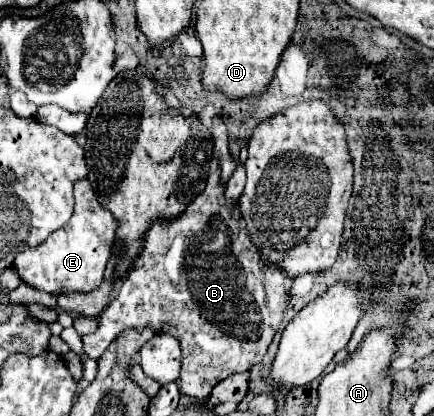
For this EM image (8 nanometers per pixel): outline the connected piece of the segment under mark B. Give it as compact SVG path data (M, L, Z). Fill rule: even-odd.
M215 169L207 179L205 191L185 209L185 213L171 221L153 223L141 257L123 279L117 297L101 313L97 331L81 337L83 349L89 359L97 361L125 329L151 329L153 333L169 333L179 339L183 349L183 369L179 377L181 391L185 395L209 397L211 389L219 381L231 373L245 373L263 359L285 315L291 283L293 281L283 277L281 271L263 267L261 257L247 235L245 219L241 217L237 203L223 197L219 171Z

